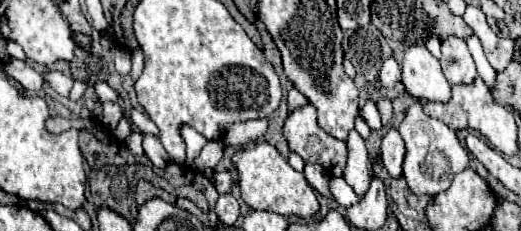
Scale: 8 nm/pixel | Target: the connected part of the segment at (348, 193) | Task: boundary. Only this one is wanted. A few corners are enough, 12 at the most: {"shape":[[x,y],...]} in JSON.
{"shape":[[343,177],[329,179],[331,197],[341,207],[359,201],[357,193]]}

